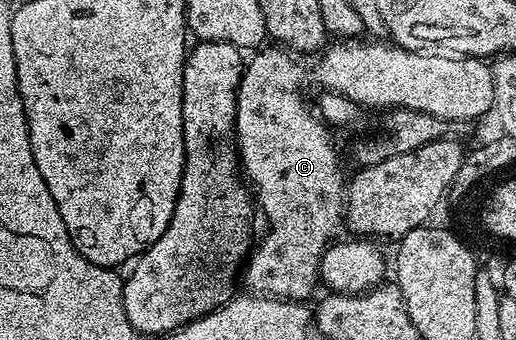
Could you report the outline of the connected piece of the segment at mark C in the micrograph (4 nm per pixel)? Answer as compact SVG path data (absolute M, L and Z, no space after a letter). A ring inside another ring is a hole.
M276 45L268 46L257 50L253 54L257 55L247 60L244 73L240 76L240 87L236 90L234 143L238 148L238 163L241 168L246 167L244 175L259 214L261 211L268 218L268 232L261 243L259 240L255 244L242 279L261 296L285 301L308 301L316 283L318 287L321 282L320 262L324 252L336 239L334 237L340 227L342 231L346 219L342 210L346 174L340 168L340 155L336 152L329 124L325 121L324 124L318 116L312 115L310 108L304 107L304 99L299 95L299 65L291 59L293 56L287 50Z

